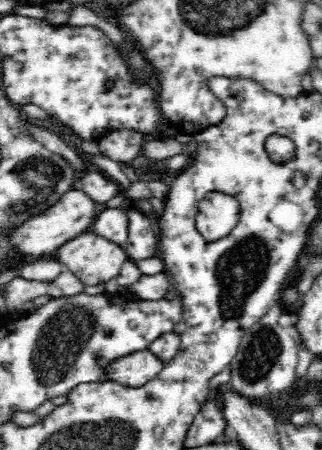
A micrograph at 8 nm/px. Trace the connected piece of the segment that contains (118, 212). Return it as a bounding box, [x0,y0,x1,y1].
[91,207,129,245]

